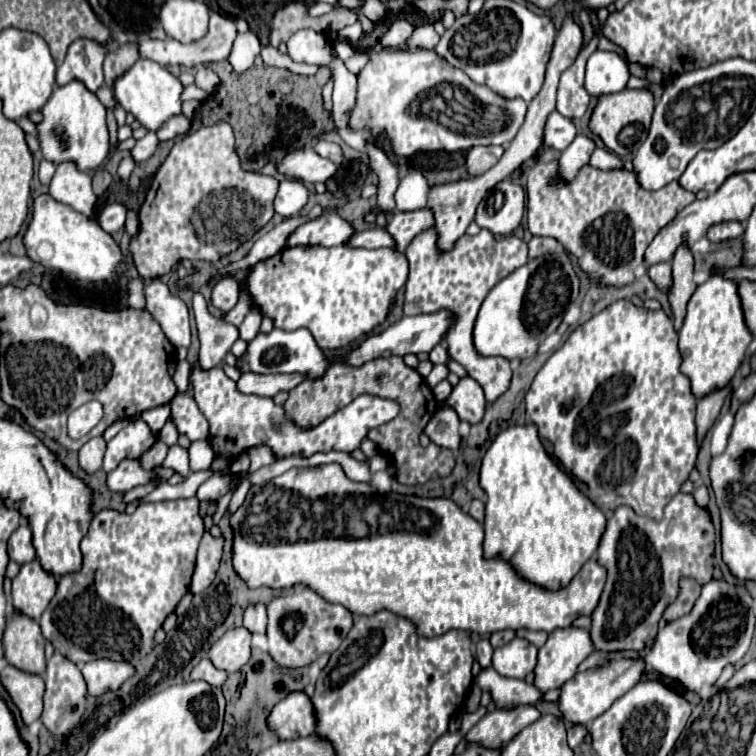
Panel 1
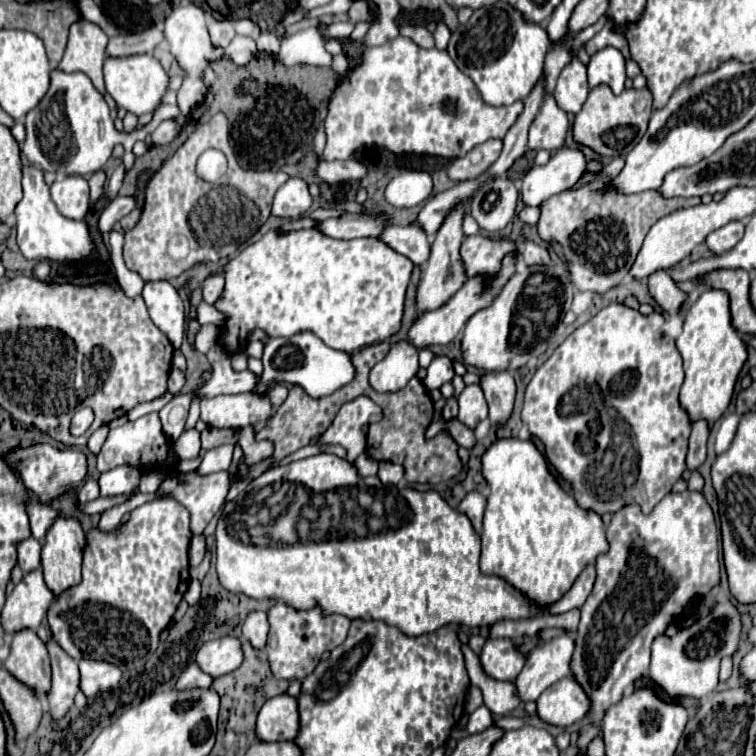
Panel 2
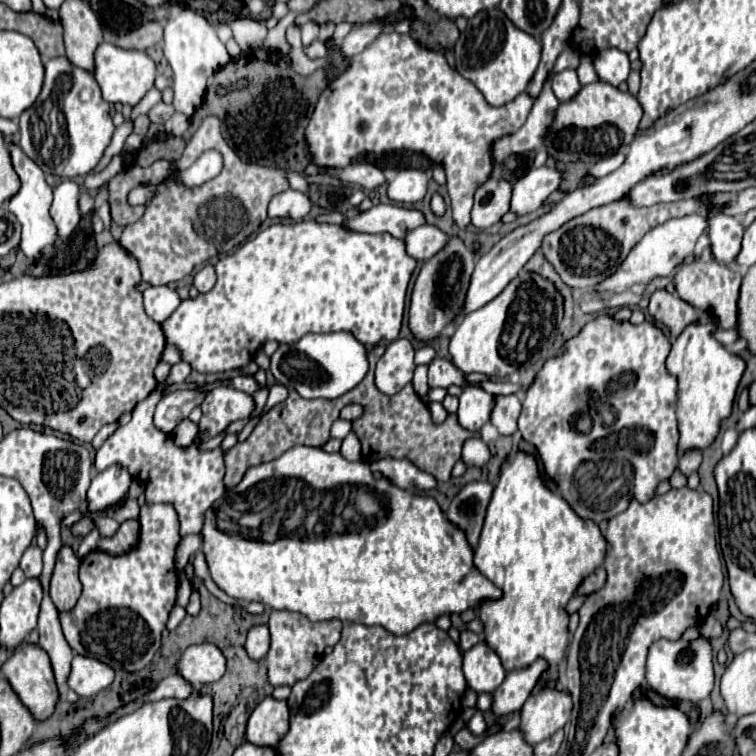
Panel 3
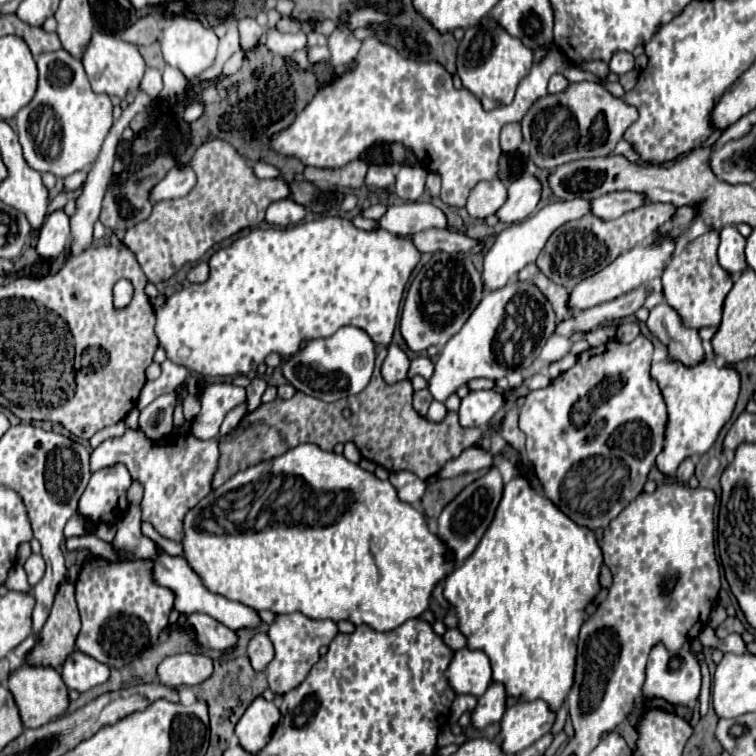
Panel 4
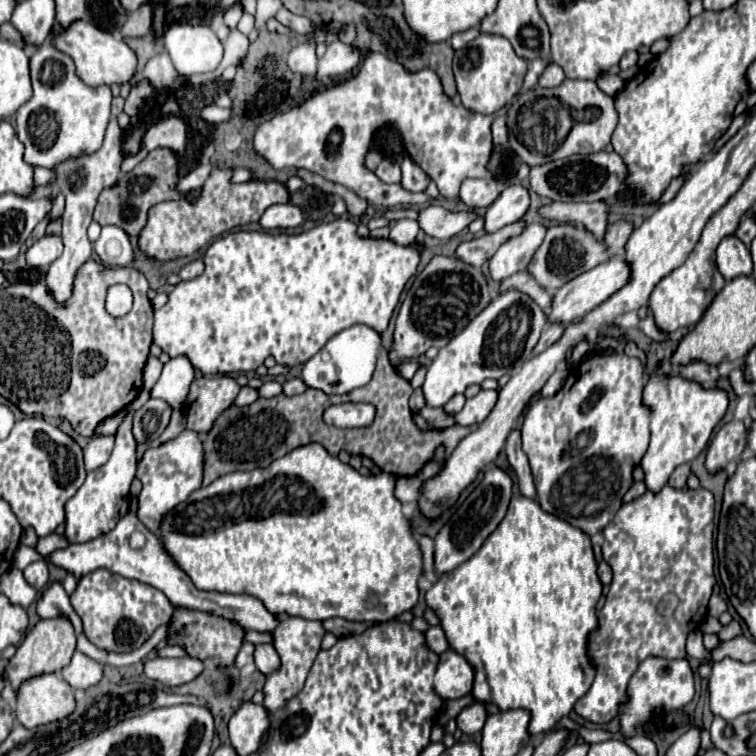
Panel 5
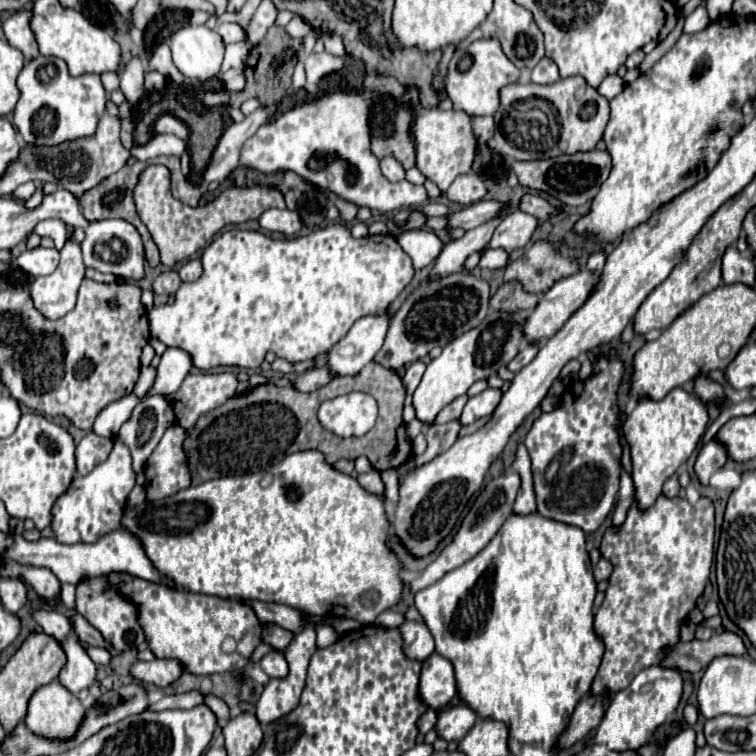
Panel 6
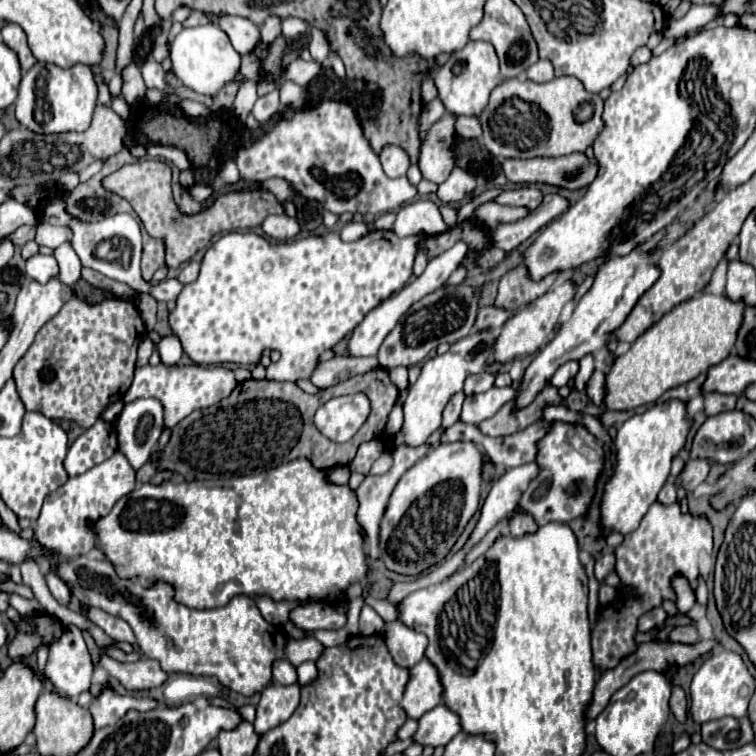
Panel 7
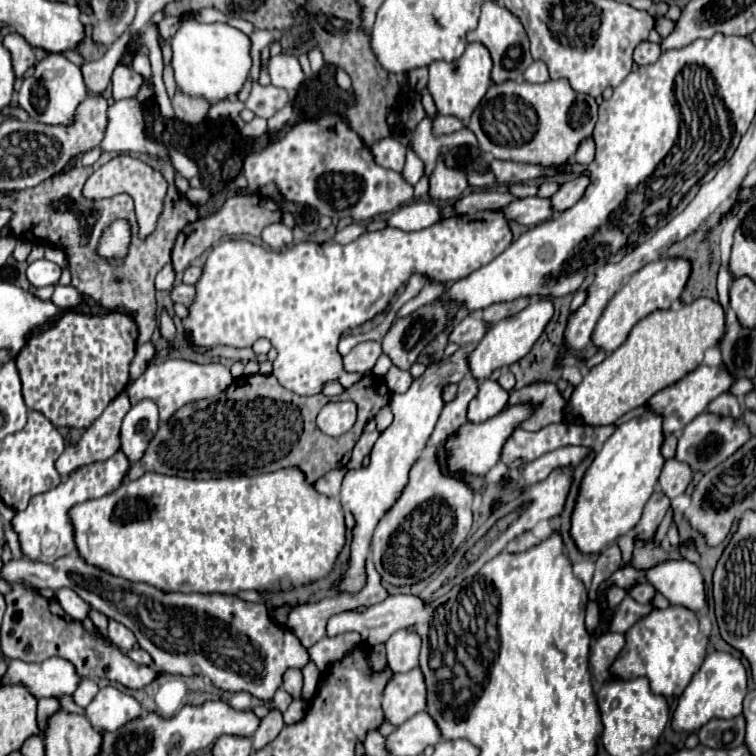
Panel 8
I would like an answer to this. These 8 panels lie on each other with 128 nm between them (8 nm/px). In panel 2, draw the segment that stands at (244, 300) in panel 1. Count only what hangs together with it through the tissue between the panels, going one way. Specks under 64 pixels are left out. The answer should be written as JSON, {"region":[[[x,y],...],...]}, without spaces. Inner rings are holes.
{"region":[[[202,302],[202,304],[198,304],[198,322],[200,324],[214,324],[214,326],[222,328],[226,322],[226,316],[224,316],[224,312],[216,310],[214,306]]]}

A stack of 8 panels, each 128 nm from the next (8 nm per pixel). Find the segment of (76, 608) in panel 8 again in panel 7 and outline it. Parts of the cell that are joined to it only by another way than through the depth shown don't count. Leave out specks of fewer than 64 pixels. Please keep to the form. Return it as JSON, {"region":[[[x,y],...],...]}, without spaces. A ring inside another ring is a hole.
{"region":[[[48,572],[48,574],[46,574],[46,584],[48,584],[50,594],[52,594],[62,606],[66,606],[68,600],[70,600],[70,590],[68,590],[68,586],[66,586],[54,572]]]}

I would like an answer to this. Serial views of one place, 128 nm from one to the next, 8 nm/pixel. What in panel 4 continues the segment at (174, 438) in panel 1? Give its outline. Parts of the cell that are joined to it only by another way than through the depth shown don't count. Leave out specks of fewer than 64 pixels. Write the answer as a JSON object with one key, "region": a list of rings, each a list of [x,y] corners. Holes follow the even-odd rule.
{"region":[[[176,392],[164,394],[156,398],[150,406],[146,406],[140,412],[140,428],[146,432],[150,440],[162,440],[170,436],[174,424],[172,424],[172,414],[176,408]]]}

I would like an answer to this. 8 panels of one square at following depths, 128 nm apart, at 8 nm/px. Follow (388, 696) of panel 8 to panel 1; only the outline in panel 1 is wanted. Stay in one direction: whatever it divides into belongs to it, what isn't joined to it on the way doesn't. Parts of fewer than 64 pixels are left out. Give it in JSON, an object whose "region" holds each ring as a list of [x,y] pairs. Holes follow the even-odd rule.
{"region":[[[514,638],[506,646],[500,646],[494,650],[492,668],[500,676],[524,680],[524,676],[534,672],[536,656],[538,656],[538,648],[534,644],[530,644],[528,640]]]}

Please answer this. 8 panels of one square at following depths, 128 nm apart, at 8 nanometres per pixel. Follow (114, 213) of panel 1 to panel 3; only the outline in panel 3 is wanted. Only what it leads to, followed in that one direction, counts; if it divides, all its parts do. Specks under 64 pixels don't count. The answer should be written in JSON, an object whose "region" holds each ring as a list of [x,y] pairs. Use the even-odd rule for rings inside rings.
{"region":[[[136,186],[136,188],[132,188],[130,194],[128,194],[128,204],[132,204],[132,206],[146,204],[146,202],[152,198],[154,188],[156,188],[156,186]]]}

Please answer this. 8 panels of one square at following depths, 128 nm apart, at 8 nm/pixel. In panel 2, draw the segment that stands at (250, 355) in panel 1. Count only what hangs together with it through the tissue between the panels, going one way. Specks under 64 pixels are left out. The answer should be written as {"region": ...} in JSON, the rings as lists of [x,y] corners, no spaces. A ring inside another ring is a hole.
{"region":[[[300,332],[290,338],[270,338],[270,342],[264,346],[262,364],[264,364],[264,372],[262,372],[264,382],[278,380],[284,384],[298,384],[312,398],[328,396],[338,388],[342,388],[344,384],[352,382],[354,378],[350,354],[332,350],[312,332]]]}

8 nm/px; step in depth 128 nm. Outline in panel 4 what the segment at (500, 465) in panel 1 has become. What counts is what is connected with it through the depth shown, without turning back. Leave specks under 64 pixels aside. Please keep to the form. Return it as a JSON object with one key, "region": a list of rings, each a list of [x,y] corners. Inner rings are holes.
{"region":[[[514,476],[508,484],[504,484],[504,492],[502,492],[502,500],[496,508],[496,516],[492,520],[492,524],[488,526],[488,530],[484,532],[478,548],[472,552],[472,556],[468,560],[464,560],[444,582],[444,596],[452,602],[456,616],[460,620],[460,630],[462,634],[468,638],[468,648],[472,650],[482,650],[486,652],[486,656],[492,662],[492,678],[494,682],[502,682],[506,684],[508,696],[520,696],[522,700],[536,700],[542,698],[550,704],[552,710],[558,710],[560,704],[564,702],[572,682],[574,682],[574,662],[576,662],[576,640],[578,640],[578,630],[582,626],[582,618],[584,618],[584,608],[592,602],[592,598],[598,594],[600,584],[598,584],[598,572],[602,566],[602,550],[598,546],[598,540],[594,536],[594,532],[590,528],[578,526],[576,522],[572,522],[568,516],[564,516],[564,512],[560,512],[560,508],[556,508],[556,504],[552,504],[552,500],[548,500],[546,496],[538,494],[530,482],[524,476]]]}

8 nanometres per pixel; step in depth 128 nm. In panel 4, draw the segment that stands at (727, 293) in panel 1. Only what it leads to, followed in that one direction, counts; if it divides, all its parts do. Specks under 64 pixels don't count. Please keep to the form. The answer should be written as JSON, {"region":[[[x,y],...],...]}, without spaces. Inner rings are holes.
{"region":[[[704,356],[696,366],[686,366],[672,358],[655,362],[652,364],[652,376],[656,378],[668,406],[666,442],[664,450],[656,458],[656,466],[666,476],[672,476],[684,458],[702,456],[712,448],[736,406],[740,374],[730,366],[718,366],[714,356]]]}

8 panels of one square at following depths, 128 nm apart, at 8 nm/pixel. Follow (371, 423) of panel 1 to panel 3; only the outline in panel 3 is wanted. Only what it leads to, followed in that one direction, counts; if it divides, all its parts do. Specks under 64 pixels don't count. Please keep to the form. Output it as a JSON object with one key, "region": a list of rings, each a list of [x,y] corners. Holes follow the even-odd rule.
{"region":[[[218,386],[212,392],[208,392],[200,408],[202,408],[200,428],[206,432],[204,438],[212,438],[220,434],[230,422],[240,418],[248,420],[254,414],[256,404],[252,396],[248,396],[246,392],[240,392],[232,386]],[[360,404],[344,406],[342,412],[340,412],[340,418],[342,418],[342,420],[348,420],[348,422],[352,422],[352,420],[356,420],[356,418],[362,418],[362,416],[364,416],[364,406],[360,406]],[[350,432],[344,438],[344,442],[342,442],[342,456],[346,460],[350,460],[350,462],[356,462],[356,460],[362,458],[362,454],[360,454],[360,442],[358,442],[358,438],[356,438],[354,432]]]}

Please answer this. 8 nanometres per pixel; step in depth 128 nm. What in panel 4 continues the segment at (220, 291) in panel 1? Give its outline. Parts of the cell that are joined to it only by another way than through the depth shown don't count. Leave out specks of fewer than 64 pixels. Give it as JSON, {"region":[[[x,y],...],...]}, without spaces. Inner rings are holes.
{"region":[[[200,262],[200,264],[196,264],[196,266],[190,270],[188,280],[190,280],[192,284],[202,284],[204,280],[208,280],[208,276],[210,276],[208,262]]]}

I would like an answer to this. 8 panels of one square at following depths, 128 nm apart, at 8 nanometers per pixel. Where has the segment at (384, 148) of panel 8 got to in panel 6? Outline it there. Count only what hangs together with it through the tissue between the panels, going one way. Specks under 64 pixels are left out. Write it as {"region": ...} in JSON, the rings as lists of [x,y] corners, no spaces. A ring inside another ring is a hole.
{"region":[[[386,156],[382,158],[380,162],[382,166],[382,174],[390,180],[390,182],[398,182],[398,180],[404,180],[404,168],[392,158],[392,156]]]}

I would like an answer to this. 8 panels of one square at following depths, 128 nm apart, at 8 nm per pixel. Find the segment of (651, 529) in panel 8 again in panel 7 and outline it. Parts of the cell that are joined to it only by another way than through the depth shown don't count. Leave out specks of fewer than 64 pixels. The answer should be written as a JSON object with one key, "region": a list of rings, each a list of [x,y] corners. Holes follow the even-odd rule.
{"region":[[[668,480],[668,482],[664,484],[664,488],[660,490],[658,502],[662,502],[662,504],[674,504],[674,502],[676,502],[676,486],[674,486],[670,480]]]}

